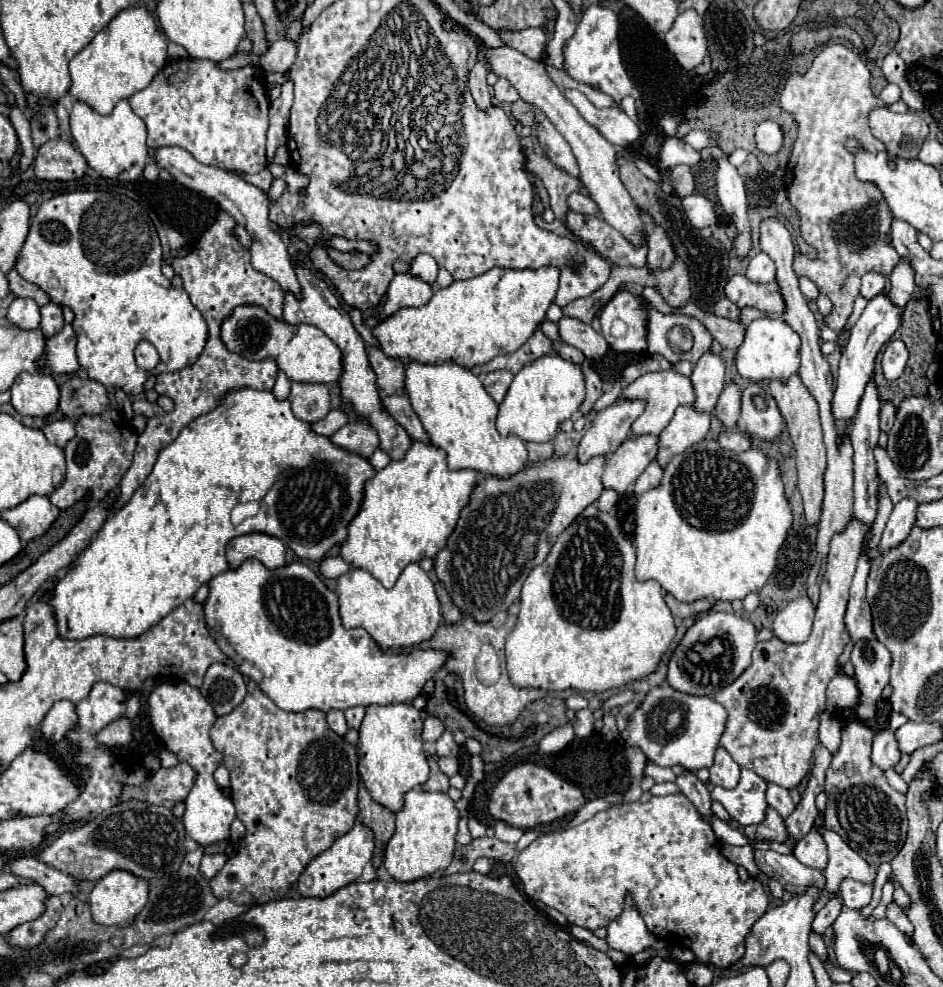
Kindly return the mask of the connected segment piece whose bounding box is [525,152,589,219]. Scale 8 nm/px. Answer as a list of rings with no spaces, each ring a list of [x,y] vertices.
[[[530,153],[526,156],[527,171],[537,175],[543,185],[547,187],[549,191],[549,197],[551,197],[551,209],[555,213],[555,217],[559,219],[565,219],[567,213],[571,211],[569,205],[567,205],[567,197],[575,191],[581,191],[583,195],[589,195],[587,189],[579,189],[581,183],[571,177],[569,173],[563,173],[561,169],[557,169],[547,157],[537,155],[535,153]]]

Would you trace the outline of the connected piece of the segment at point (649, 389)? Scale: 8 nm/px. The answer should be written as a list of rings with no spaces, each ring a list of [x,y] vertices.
[[[673,369],[641,375],[639,379],[635,379],[631,385],[627,385],[623,389],[621,397],[627,401],[633,401],[633,399],[645,401],[645,411],[631,425],[631,435],[629,435],[631,439],[637,439],[641,435],[659,435],[667,427],[667,423],[671,421],[677,407],[693,405],[693,401],[695,401],[695,393],[691,393],[691,381]]]

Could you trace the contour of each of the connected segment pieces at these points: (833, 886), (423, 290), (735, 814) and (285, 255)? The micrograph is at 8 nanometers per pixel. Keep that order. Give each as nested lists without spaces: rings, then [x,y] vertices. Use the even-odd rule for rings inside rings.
[[[821,827],[823,839],[829,847],[829,863],[825,867],[827,877],[827,893],[837,891],[839,883],[845,877],[851,877],[859,883],[873,883],[877,877],[877,869],[871,867],[861,855],[857,855],[837,833]]]
[[[399,273],[389,285],[385,307],[375,315],[383,321],[403,307],[421,307],[433,297],[433,293],[435,289],[431,283],[425,283],[423,279],[409,273]]]
[[[741,769],[741,779],[735,789],[723,789],[715,787],[711,791],[711,799],[719,801],[733,821],[739,825],[757,825],[765,817],[767,801],[765,801],[765,789],[767,781],[761,779],[755,771],[751,769]]]
[[[159,147],[155,153],[155,159],[157,159],[159,167],[165,167],[175,177],[175,181],[179,181],[181,185],[185,185],[193,191],[199,191],[199,193],[215,199],[221,205],[221,209],[227,211],[235,219],[235,223],[243,225],[253,241],[251,249],[249,249],[251,265],[257,271],[275,279],[281,285],[281,289],[285,289],[285,291],[291,289],[291,293],[299,295],[299,281],[295,277],[289,251],[287,251],[285,243],[281,241],[281,235],[273,229],[273,223],[269,219],[269,199],[259,187],[247,183],[245,179],[241,179],[239,175],[235,175],[231,171],[199,163],[191,153],[187,153],[181,147]]]

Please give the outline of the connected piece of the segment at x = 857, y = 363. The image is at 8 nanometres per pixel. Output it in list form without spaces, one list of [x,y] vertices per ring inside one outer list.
[[[883,291],[877,297],[873,297],[869,301],[869,305],[865,307],[863,315],[859,317],[859,321],[853,325],[851,329],[851,337],[847,347],[841,353],[841,361],[839,361],[839,373],[837,373],[837,381],[835,381],[835,393],[833,393],[833,401],[831,401],[831,409],[833,409],[833,419],[835,419],[835,427],[837,427],[837,435],[839,441],[845,435],[845,429],[851,427],[853,417],[859,409],[859,401],[865,393],[867,383],[871,381],[873,375],[873,367],[875,367],[875,357],[881,351],[881,347],[891,339],[891,335],[899,329],[903,319],[903,309],[897,307],[889,295]]]

